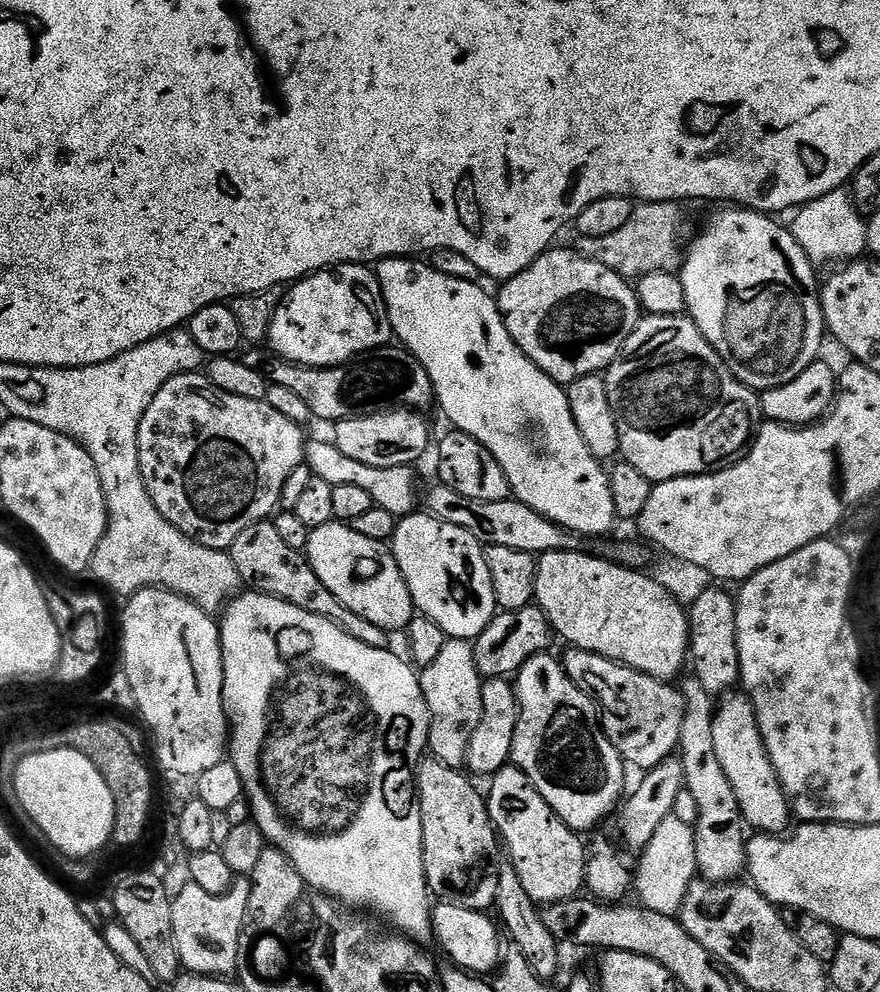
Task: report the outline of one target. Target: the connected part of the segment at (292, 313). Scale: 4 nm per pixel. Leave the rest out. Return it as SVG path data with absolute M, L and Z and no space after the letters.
M338 264L295 281L285 291L272 316L267 343L281 360L309 368L331 368L363 352L385 347L392 339L390 318L375 271L362 264Z

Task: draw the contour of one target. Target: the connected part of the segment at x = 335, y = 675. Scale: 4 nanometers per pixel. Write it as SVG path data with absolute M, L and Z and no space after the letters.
M244 590L233 596L218 623L224 663L222 700L230 729L230 759L238 770L238 778L242 778L244 796L251 808L251 819L262 830L265 841L271 847L282 850L282 854L286 854L286 858L294 862L294 870L302 874L305 885L311 891L313 888L316 892L325 892L352 908L377 912L396 927L393 929L399 935L406 936L421 946L427 945L427 940L433 939L434 900L428 890L422 862L422 814L417 803L416 773L418 762L423 761L426 756L430 714L424 701L417 669L403 655L395 656L395 651L366 646L366 642L358 642L358 638L346 634L346 630L342 630L342 626L332 620L310 614L310 610L302 610L302 606L294 606L282 598L267 596L265 592Z

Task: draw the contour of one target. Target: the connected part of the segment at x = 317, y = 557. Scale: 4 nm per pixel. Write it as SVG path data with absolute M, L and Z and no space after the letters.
M333 522L309 531L306 555L322 586L326 586L346 610L354 610L358 618L374 622L374 626L389 634L403 633L407 629L414 615L410 590L402 578L402 570L398 570L391 547L385 541L358 534L351 523Z

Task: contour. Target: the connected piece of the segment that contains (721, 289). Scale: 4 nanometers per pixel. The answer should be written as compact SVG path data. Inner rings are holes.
M728 206L725 212L716 212L708 220L708 225L696 236L692 245L687 245L682 256L682 263L678 269L678 275L682 282L682 290L686 290L686 312L696 323L698 330L714 346L714 350L726 362L726 366L745 386L755 390L757 393L765 392L778 386L786 386L786 382L794 382L798 374L806 371L810 365L817 363L820 347L826 340L826 325L824 322L824 307L820 304L821 285L816 284L816 272L810 257L798 246L798 242L792 237L791 231L779 224L779 219L763 212L753 212L739 206Z

